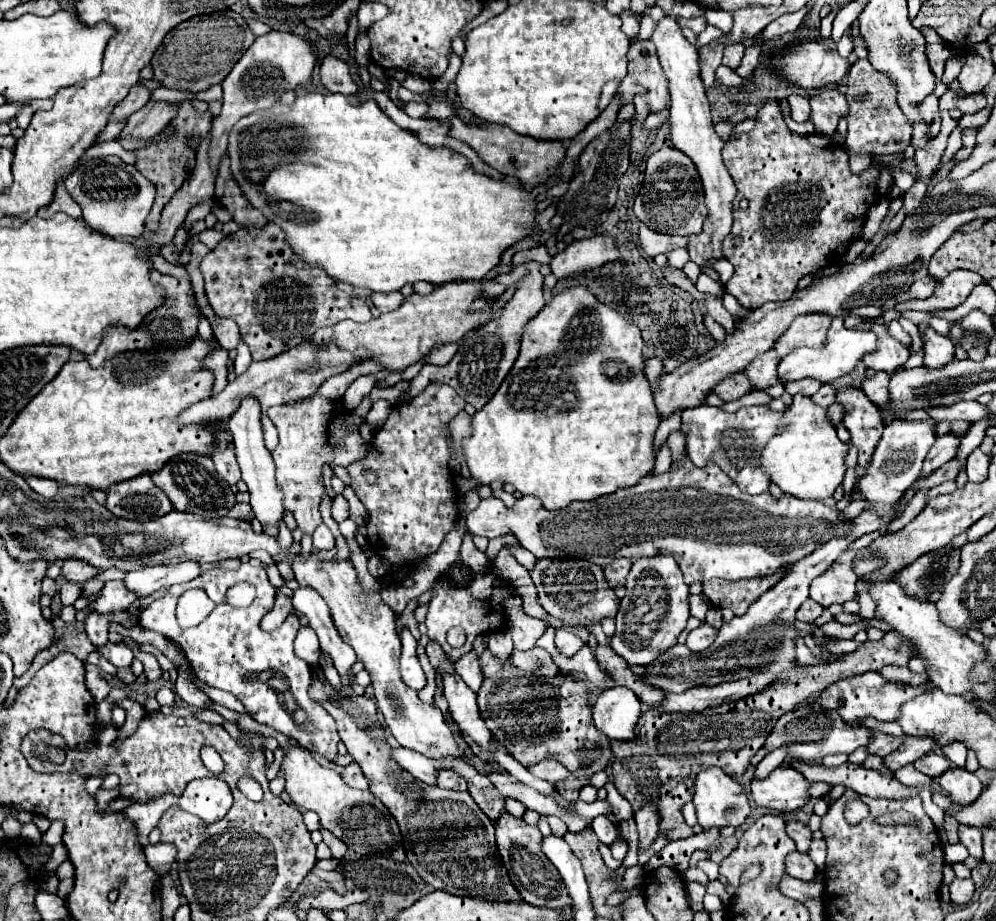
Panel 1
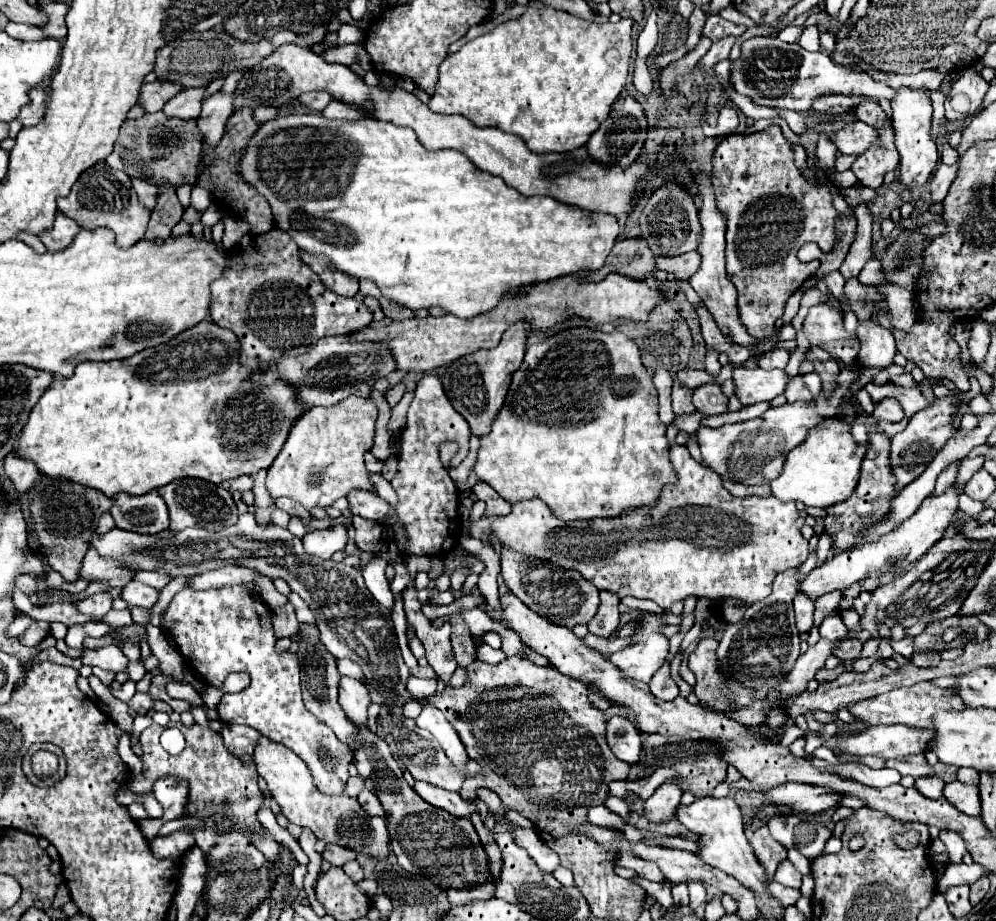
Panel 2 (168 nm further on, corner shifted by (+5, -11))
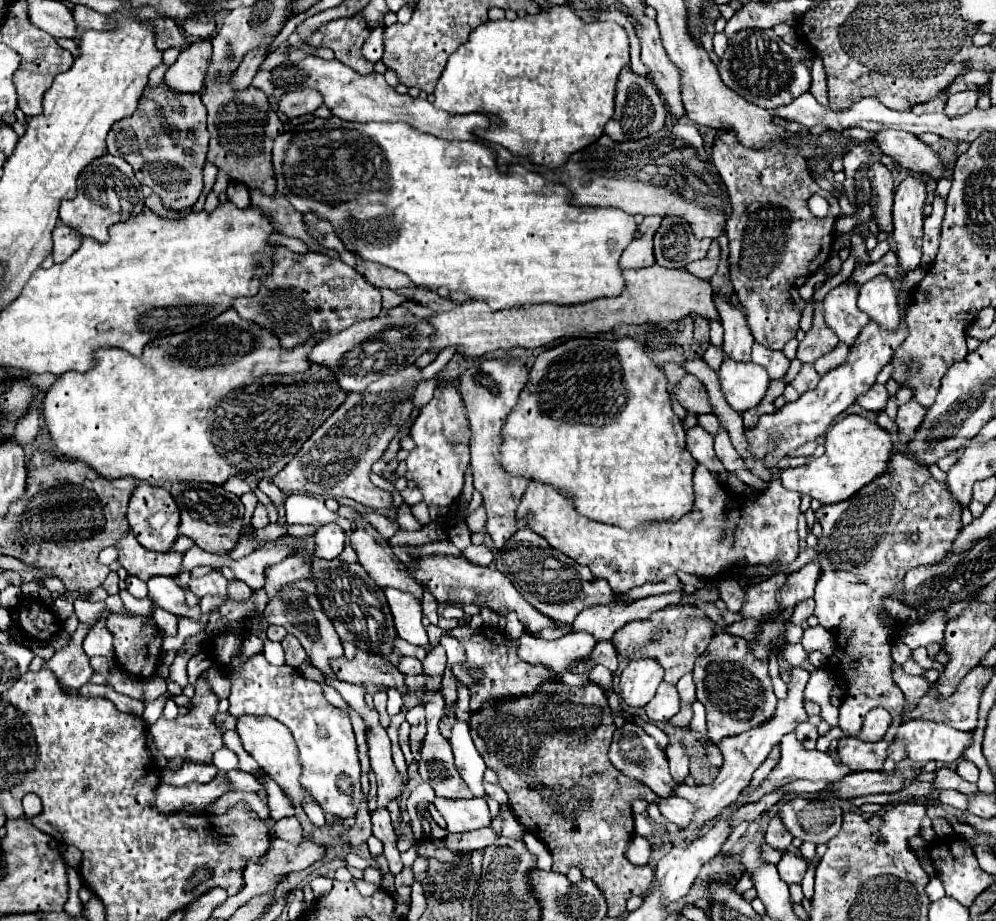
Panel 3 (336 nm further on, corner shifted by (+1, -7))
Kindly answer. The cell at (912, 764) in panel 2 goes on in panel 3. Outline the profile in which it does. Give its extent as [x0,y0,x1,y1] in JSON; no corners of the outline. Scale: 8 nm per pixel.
[934,768,976,794]

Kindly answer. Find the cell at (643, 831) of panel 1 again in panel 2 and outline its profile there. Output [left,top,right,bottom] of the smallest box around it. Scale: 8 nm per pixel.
[644,780,682,824]

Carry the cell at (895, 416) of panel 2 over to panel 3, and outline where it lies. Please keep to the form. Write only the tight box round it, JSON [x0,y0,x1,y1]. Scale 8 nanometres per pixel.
[896,398,926,440]

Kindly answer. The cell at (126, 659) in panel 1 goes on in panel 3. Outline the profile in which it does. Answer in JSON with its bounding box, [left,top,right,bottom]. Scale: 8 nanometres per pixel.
[84,622,114,658]

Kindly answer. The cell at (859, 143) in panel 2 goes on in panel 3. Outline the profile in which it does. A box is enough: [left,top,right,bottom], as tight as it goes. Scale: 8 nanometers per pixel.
[872,130,944,180]

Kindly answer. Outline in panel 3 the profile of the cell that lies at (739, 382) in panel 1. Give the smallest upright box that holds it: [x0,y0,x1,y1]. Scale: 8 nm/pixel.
[672,374,712,414]

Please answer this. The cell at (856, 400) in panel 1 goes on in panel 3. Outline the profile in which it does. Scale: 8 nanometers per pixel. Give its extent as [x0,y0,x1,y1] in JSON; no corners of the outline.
[814,452,962,772]

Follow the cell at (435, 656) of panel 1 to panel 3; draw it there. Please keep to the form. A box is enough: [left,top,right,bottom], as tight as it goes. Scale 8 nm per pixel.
[384,588,428,646]

